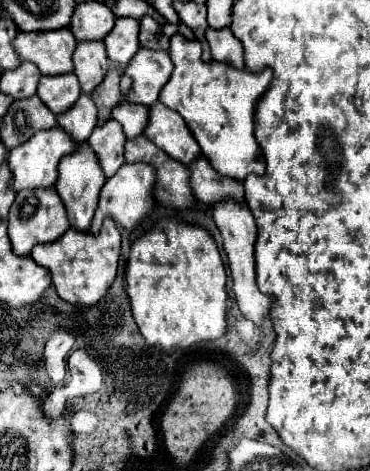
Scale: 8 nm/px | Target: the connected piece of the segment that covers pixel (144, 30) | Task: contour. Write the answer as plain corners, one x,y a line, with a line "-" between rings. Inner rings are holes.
142,17
140,19
140,45
142,47
150,47
150,49
168,49
170,45
170,37
172,35
186,35
188,39
194,39
194,33
190,27
186,27
184,23
178,23
178,25
172,25
172,23
166,23
166,25
158,25
152,17

